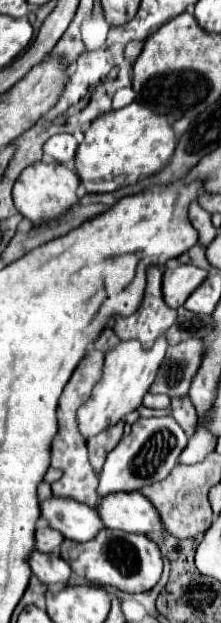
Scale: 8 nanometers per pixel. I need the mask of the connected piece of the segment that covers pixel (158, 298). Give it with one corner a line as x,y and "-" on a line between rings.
152,264
146,272
146,290
140,308
126,316
116,316
114,330
120,340
136,338
144,342
144,346
152,346
152,342
164,334
176,320
176,310
168,308
162,296
162,274
164,268

